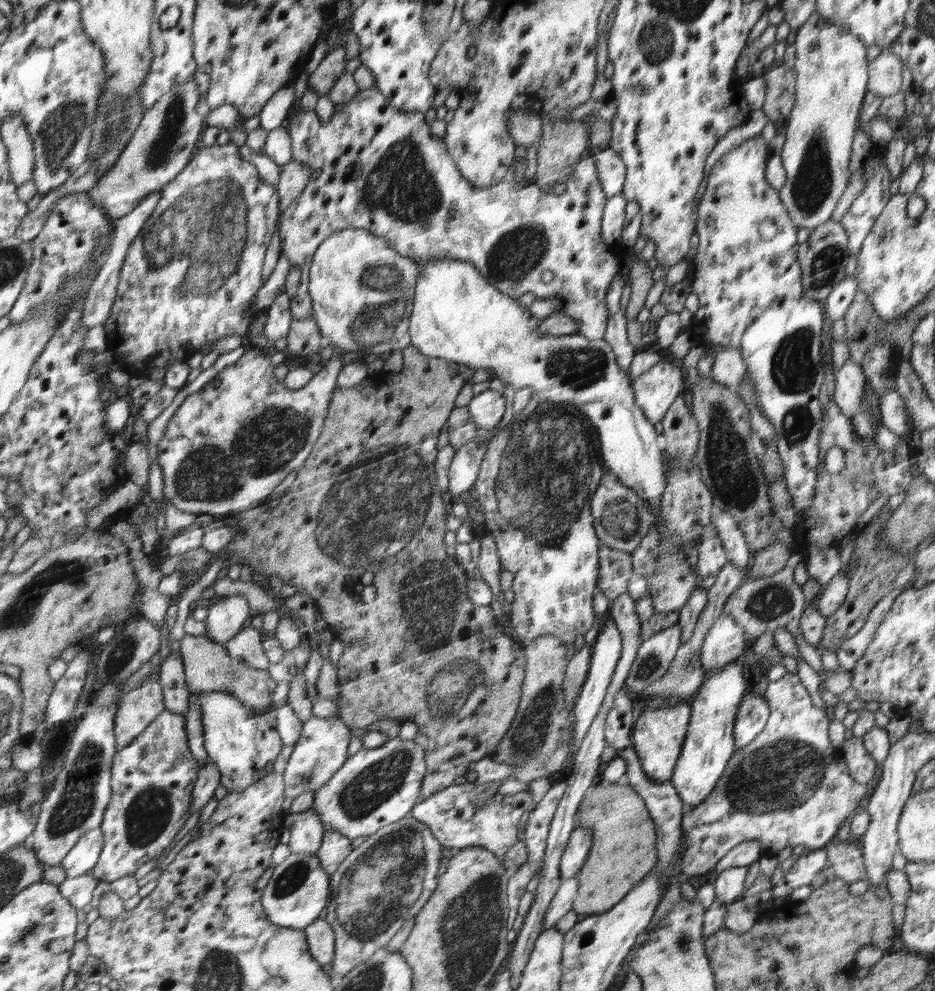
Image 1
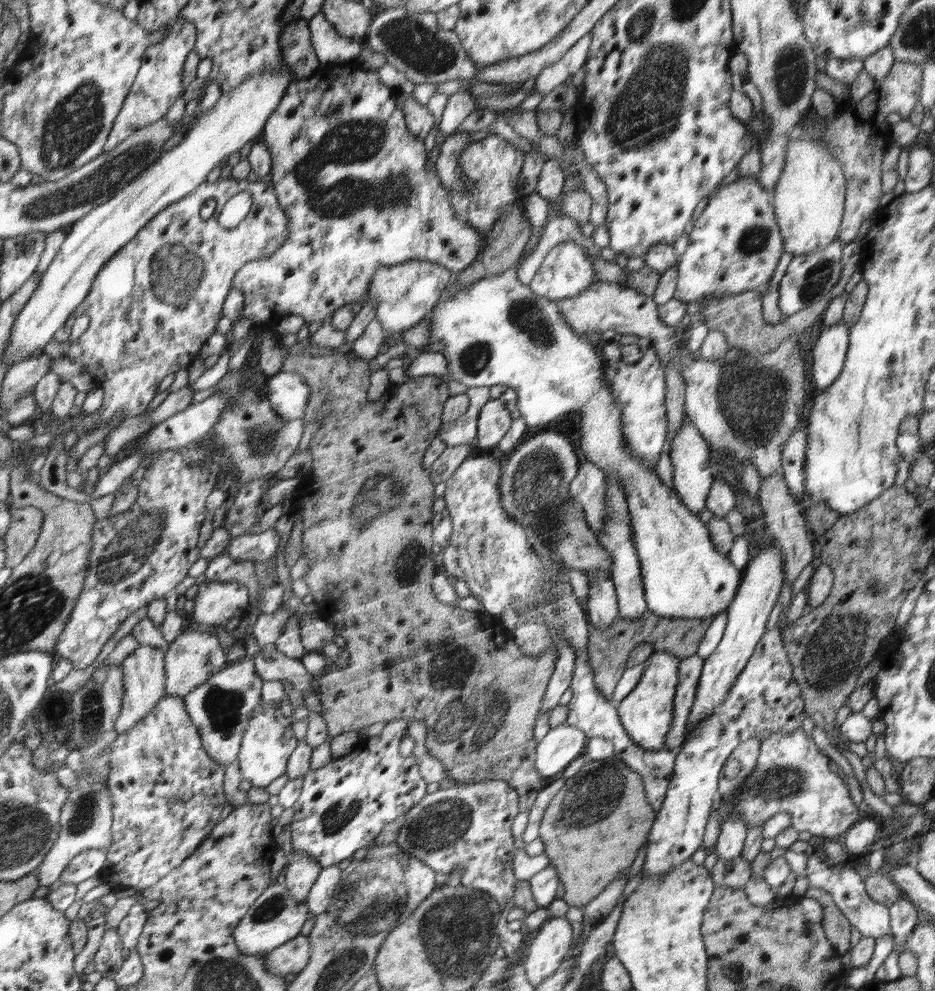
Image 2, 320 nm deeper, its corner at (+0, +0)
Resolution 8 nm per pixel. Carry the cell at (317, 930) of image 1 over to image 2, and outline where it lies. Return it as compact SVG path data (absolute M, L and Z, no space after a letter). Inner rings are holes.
M299 935L281 947L274 948L265 958L266 969L270 974L298 974L310 960L308 937Z

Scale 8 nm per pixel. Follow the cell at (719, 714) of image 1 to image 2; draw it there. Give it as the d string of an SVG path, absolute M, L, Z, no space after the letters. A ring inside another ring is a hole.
M766 546L744 568L736 598L733 599L727 610L727 625L723 637L715 651L704 659L696 697L687 720L685 740L701 720L709 717L711 712L730 696L730 690L734 688L734 681L740 676L756 650L757 644L765 635L766 622L778 600L780 590L783 590L782 554L776 546Z

